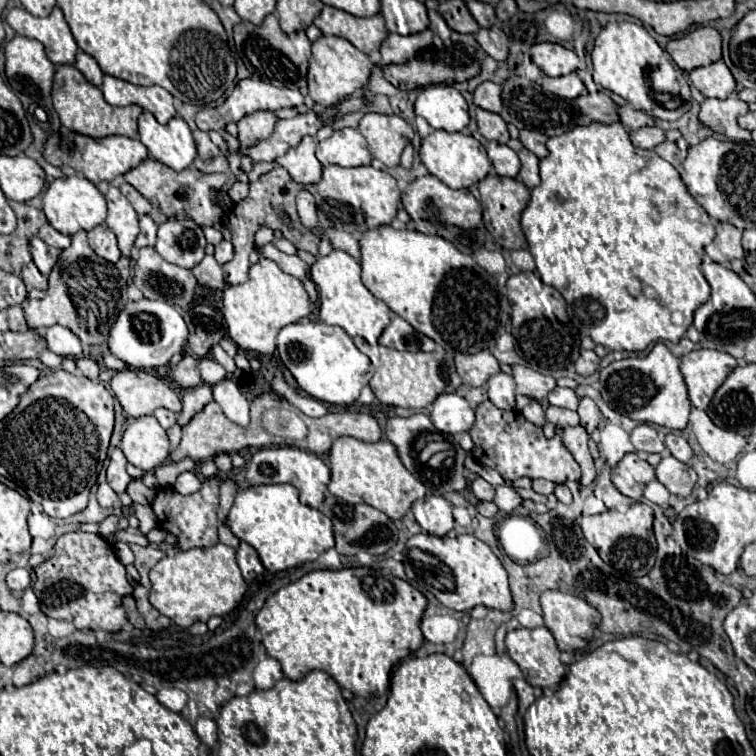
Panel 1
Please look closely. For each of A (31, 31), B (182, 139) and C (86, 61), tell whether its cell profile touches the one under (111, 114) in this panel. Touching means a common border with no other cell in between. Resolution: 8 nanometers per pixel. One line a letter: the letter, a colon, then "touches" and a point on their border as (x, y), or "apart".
A: touches (65, 63)
B: touches (137, 124)
C: touches (85, 76)

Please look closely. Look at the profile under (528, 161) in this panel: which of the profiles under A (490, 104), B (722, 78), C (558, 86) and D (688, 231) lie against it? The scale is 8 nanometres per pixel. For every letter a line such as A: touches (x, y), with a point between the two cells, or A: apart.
A: apart
B: apart
C: apart
D: touches (539, 175)

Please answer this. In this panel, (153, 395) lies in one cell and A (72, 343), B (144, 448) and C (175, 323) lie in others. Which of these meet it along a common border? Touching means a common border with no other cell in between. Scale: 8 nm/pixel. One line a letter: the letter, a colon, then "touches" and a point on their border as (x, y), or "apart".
A: apart
B: touches (140, 417)
C: touches (141, 369)

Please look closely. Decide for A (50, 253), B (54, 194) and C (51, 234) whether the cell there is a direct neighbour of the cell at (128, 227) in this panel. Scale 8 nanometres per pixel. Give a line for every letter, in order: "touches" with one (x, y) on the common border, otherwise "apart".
A: apart
B: touches (107, 208)
C: apart

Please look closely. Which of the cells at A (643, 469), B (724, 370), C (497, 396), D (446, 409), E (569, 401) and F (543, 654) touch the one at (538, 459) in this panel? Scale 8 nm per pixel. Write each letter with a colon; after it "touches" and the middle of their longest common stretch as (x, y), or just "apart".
A: apart
B: apart
C: touches (499, 407)
D: touches (474, 420)
E: apart
F: apart

